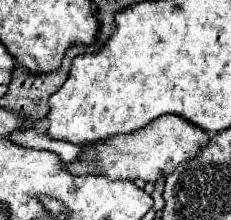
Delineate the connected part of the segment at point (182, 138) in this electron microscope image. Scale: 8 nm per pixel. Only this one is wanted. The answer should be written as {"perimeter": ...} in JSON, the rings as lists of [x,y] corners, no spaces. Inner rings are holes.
{"perimeter":[[[161,115],[153,123],[145,125],[143,129],[137,129],[135,133],[111,137],[111,141],[99,141],[99,145],[85,145],[83,147],[83,165],[65,165],[65,169],[75,175],[103,175],[113,181],[143,179],[143,181],[155,183],[159,179],[159,175],[173,173],[181,163],[193,159],[205,145],[207,145],[207,133],[203,129],[187,123],[179,115]]]}

